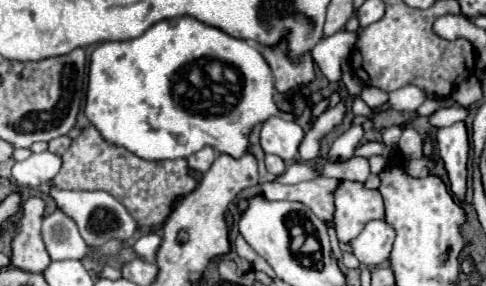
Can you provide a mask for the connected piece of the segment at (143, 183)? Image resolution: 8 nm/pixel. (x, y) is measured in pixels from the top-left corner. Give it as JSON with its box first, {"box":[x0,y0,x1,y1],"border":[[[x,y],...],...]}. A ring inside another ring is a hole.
{"box":[50,127,196,227],"border":[[[86,127],[82,129],[82,135],[76,137],[70,149],[62,155],[62,169],[50,181],[50,185],[56,189],[76,189],[76,191],[102,189],[110,193],[114,199],[118,199],[130,211],[130,215],[136,219],[140,227],[156,227],[162,225],[164,219],[170,215],[176,197],[194,191],[196,181],[190,177],[186,161],[182,171],[182,161],[140,159],[124,147],[104,141],[104,137],[100,137],[100,131],[96,127]]]}

